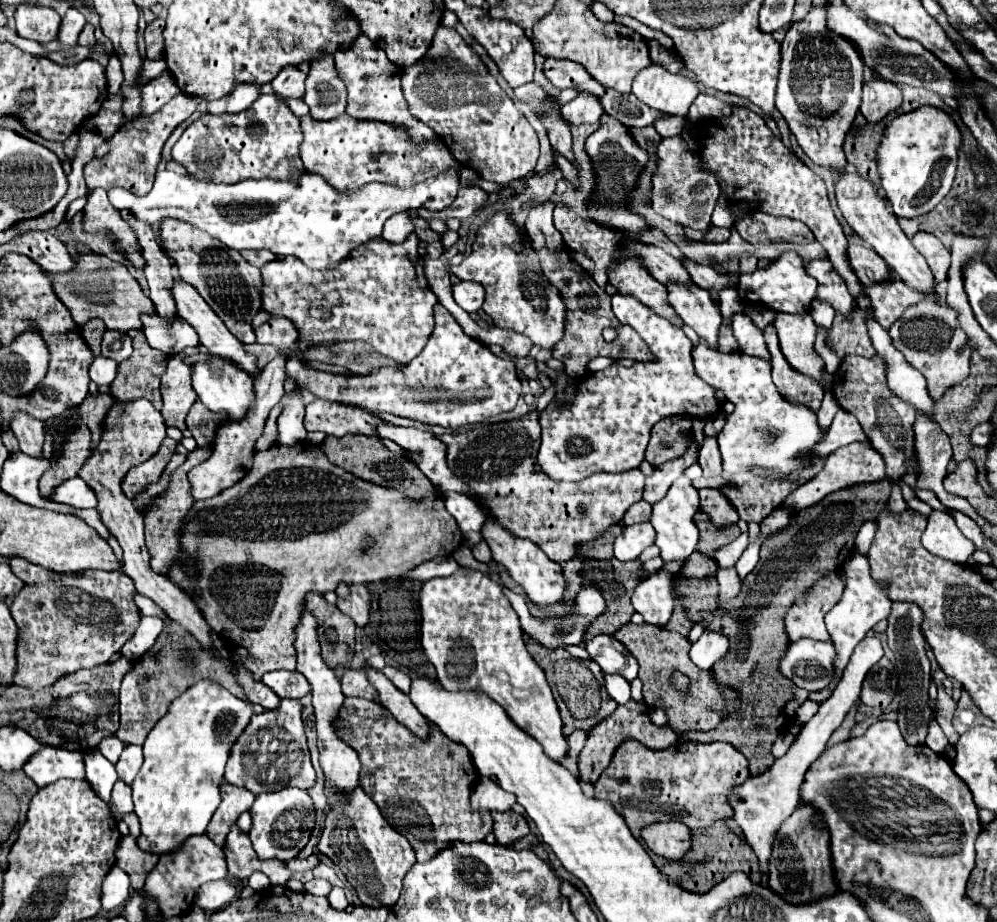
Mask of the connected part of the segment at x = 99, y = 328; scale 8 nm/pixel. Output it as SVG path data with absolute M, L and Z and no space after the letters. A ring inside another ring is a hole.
M89 320L85 326L81 326L81 336L85 340L85 344L99 354L99 346L101 346L101 336L105 332L105 324L101 324L101 320Z

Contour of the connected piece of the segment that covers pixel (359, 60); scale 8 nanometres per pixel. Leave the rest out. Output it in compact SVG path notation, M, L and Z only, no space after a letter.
M365 34L359 36L347 52L335 52L335 68L349 92L349 104L347 104L349 116L405 128L415 144L423 144L437 138L437 134L427 124L423 124L409 112L407 100L401 90L401 68L397 68L387 58L385 50L377 48L377 44L373 44Z

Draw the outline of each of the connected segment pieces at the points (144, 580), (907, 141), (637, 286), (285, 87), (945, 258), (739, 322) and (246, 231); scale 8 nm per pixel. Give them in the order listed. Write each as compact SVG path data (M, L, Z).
M145 398L139 400L129 400L129 402L119 402L115 400L113 406L109 408L105 420L103 420L103 434L99 444L93 448L91 456L79 470L79 478L87 482L87 486L95 492L97 496L97 512L101 516L101 522L107 526L107 530L117 538L117 542L123 548L123 558L125 558L125 568L123 572L133 580L135 590L149 596L171 620L179 622L187 632L193 632L201 644L209 644L209 624L201 616L201 610L195 606L191 596L187 596L177 584L167 580L167 576L155 574L149 568L149 554L145 548L145 538L143 538L143 514L133 506L133 502L121 492L121 480L125 474L137 466L149 460L161 446L161 442L167 436L167 426L163 422L163 416L159 410L153 408L153 404Z
M921 106L889 120L877 146L877 172L881 188L899 218L921 218L929 214L951 190L961 132L953 118L939 108Z
M629 258L621 264L615 264L615 268L611 270L611 282L619 288L621 294L631 294L639 298L643 304L653 308L659 316L665 316L667 320L671 320L681 328L681 318L673 312L673 308L669 308L669 304L665 304L667 288L657 280L653 280L641 268L639 260Z
M285 68L271 82L273 94L279 98L303 98L305 94L305 74L299 68Z
M917 232L913 238L911 238L913 246L917 248L917 252L927 260L931 272L933 272L933 278L935 278L935 284L947 280L947 270L949 270L949 252L947 248L941 244L939 238L935 238L933 234L927 234L927 232Z
M739 312L739 314L733 316L733 332L735 332L735 338L739 340L741 350L745 354L751 354L755 358L771 362L771 354L769 354L769 350L765 346L763 334L757 332L755 324L751 324L751 320L745 314Z
M159 170L153 190L139 198L129 190L111 188L109 200L115 208L129 208L133 214L149 222L157 232L157 224L165 216L193 222L193 226L209 232L235 250L271 250L275 256L295 256L309 268L335 268L351 250L381 236L383 224L399 212L429 210L441 212L457 198L457 172L447 170L427 178L415 188L393 188L381 182L365 184L353 192L335 190L323 176L305 172L299 182L283 182L273 178L243 180L239 184L213 184L197 180L189 174Z

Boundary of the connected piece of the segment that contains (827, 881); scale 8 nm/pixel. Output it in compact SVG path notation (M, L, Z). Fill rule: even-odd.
M801 802L801 806L789 816L777 834L777 844L773 844L773 860L769 874L769 888L791 904L809 904L819 898L831 896L837 892L833 870L831 870L831 852L829 852L829 834L811 826L813 812Z

